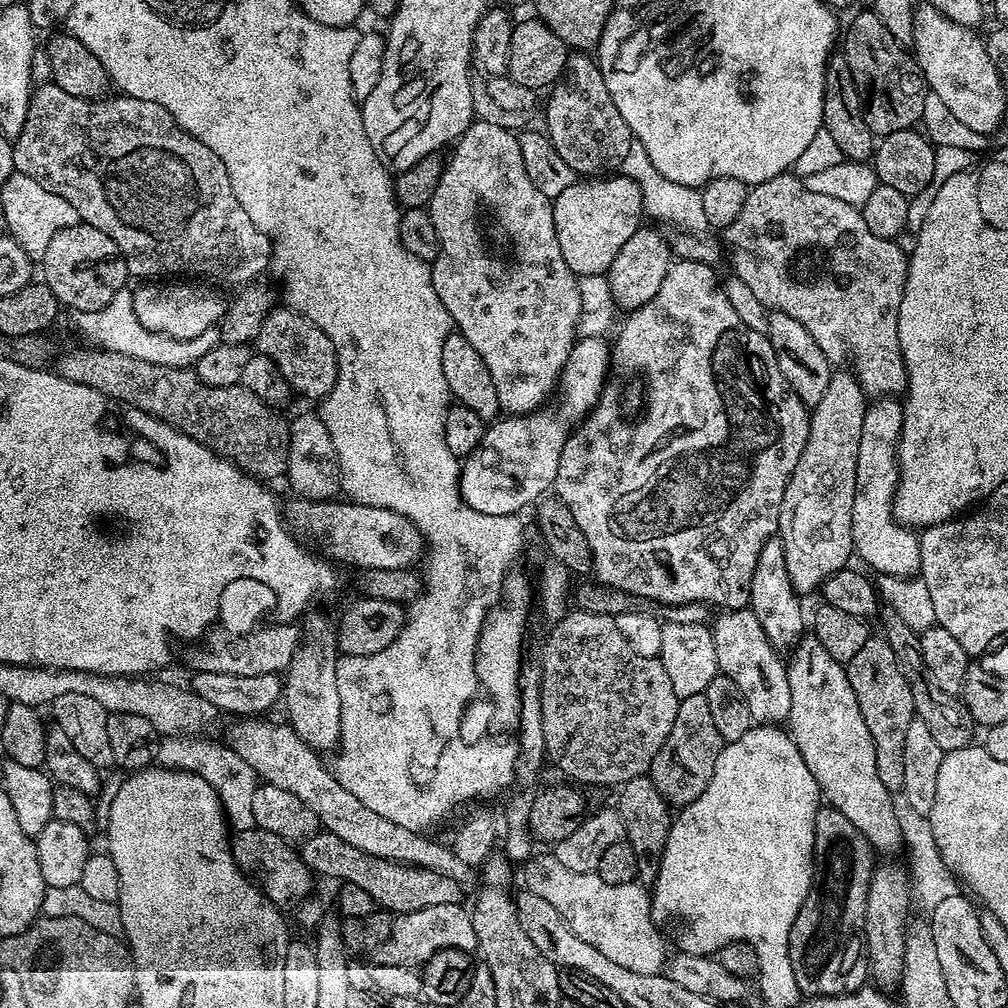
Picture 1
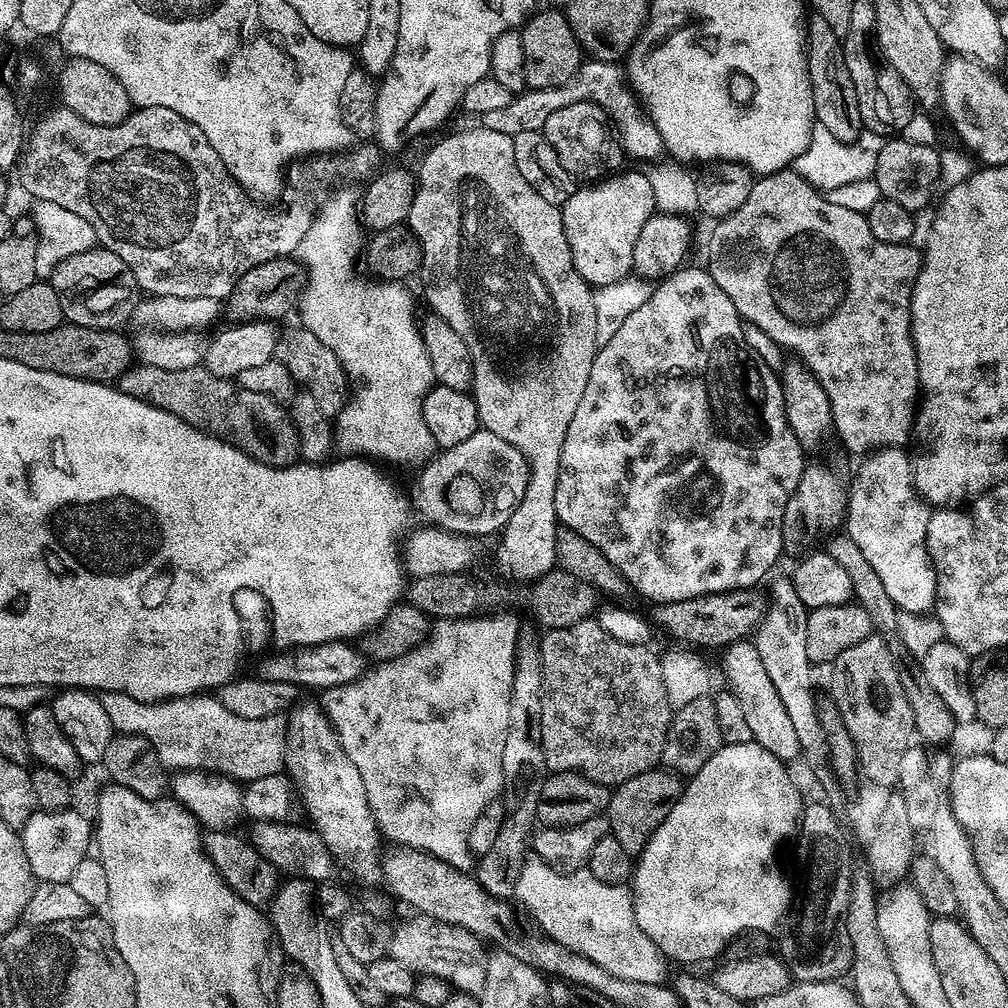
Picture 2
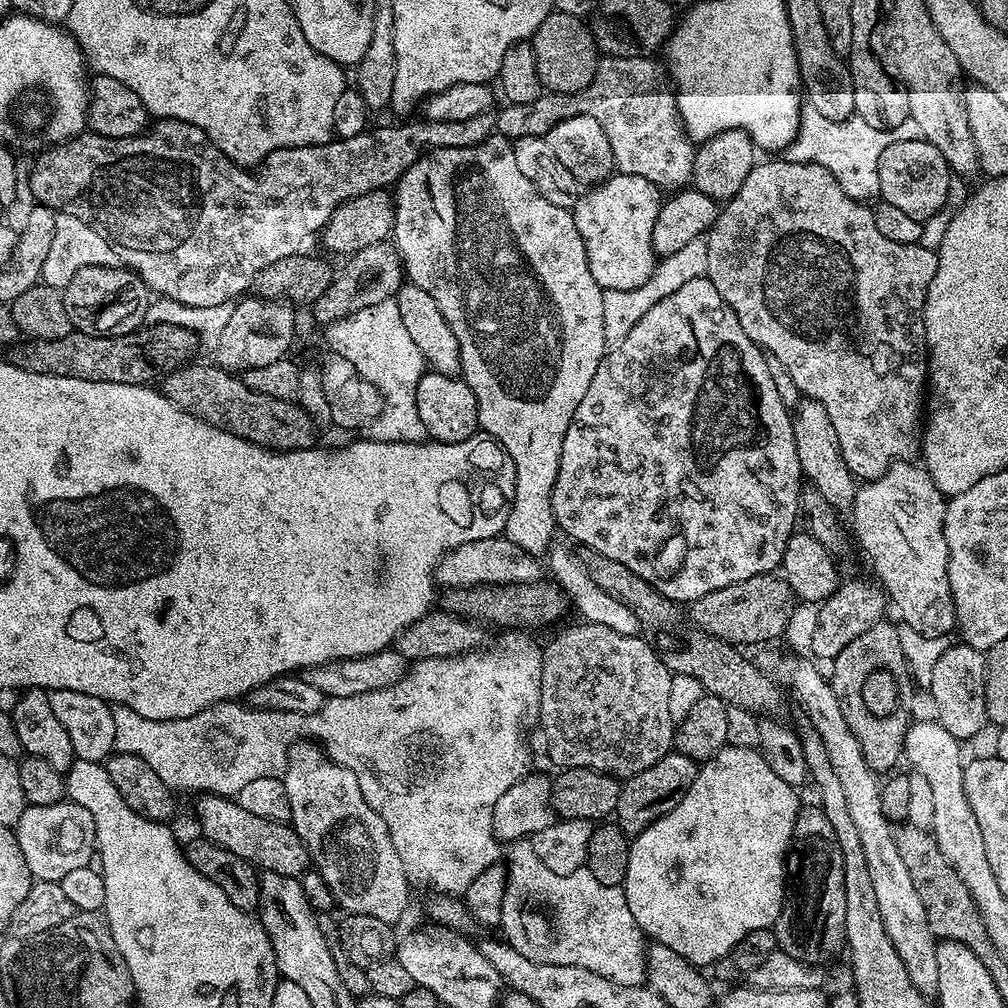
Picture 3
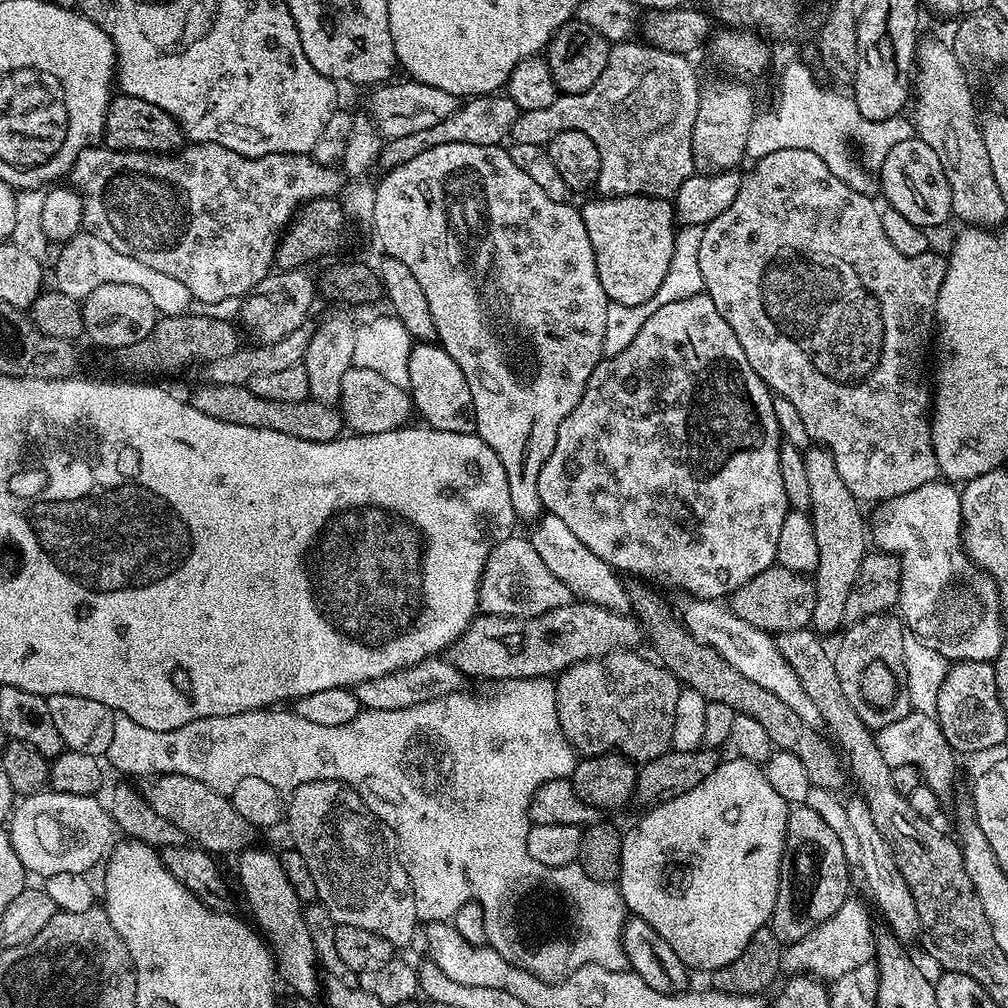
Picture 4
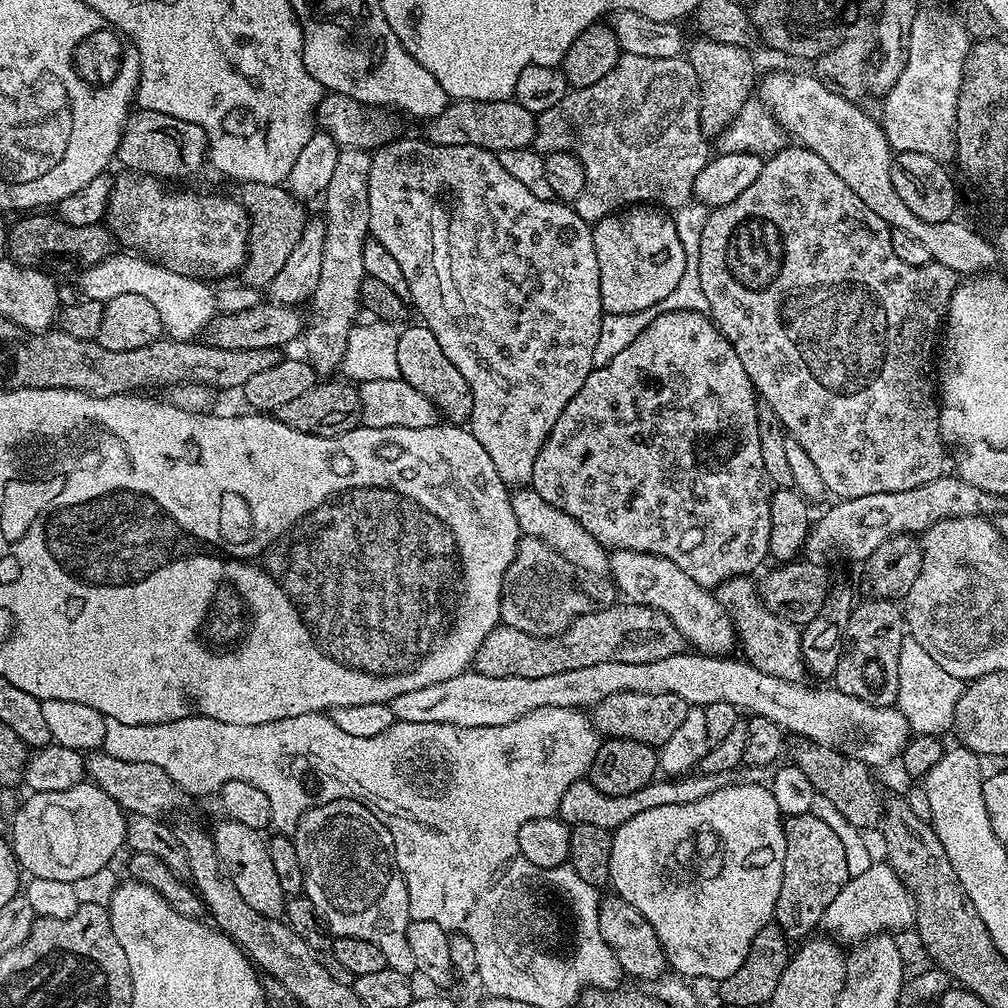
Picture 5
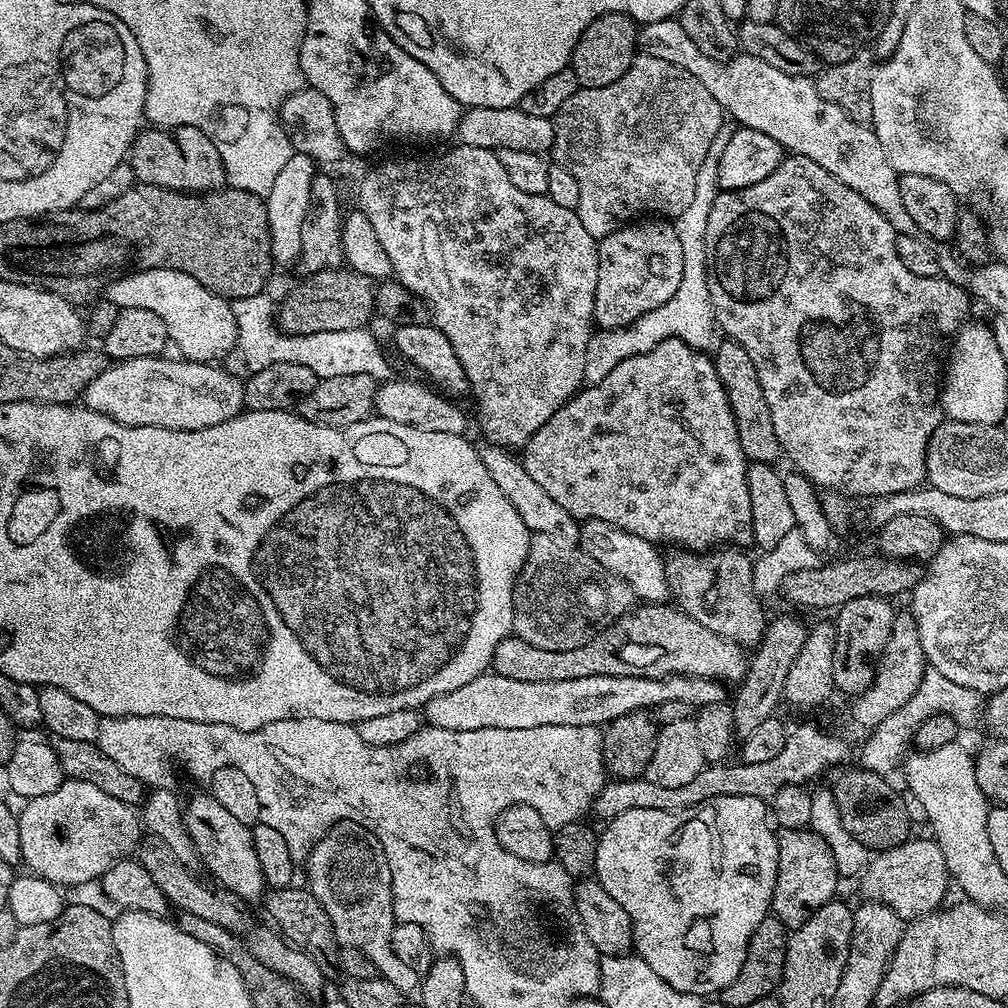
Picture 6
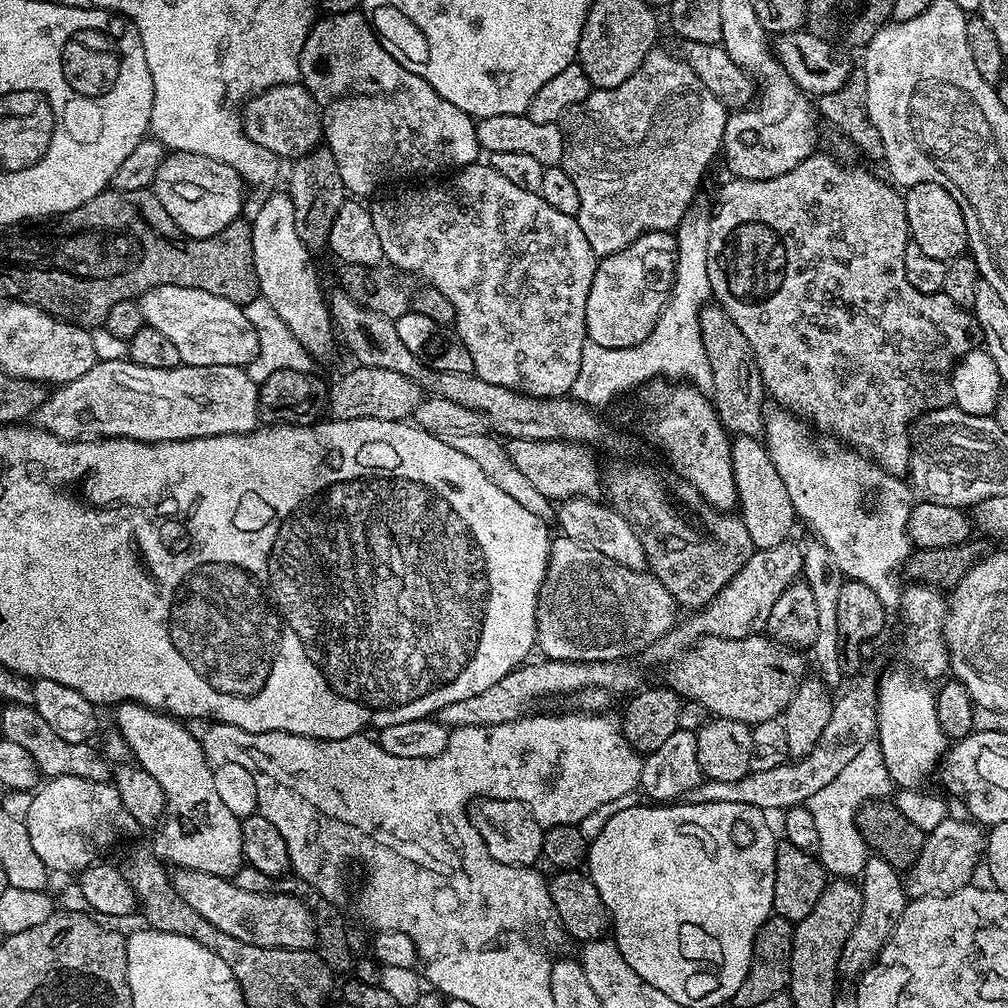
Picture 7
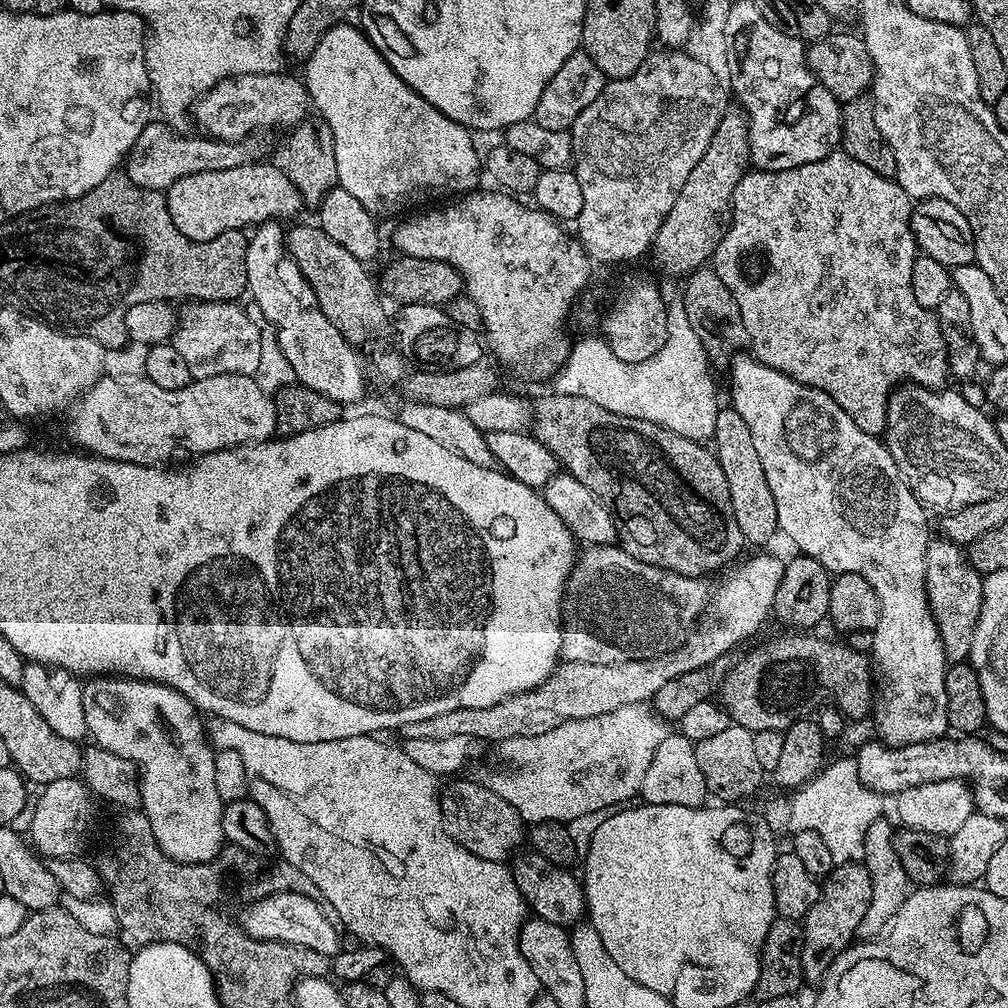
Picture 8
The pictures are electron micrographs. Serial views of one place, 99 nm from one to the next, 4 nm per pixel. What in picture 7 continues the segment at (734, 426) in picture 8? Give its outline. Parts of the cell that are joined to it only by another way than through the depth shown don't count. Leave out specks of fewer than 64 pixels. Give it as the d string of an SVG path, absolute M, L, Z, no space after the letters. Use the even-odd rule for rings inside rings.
M733 435L731 441L730 462L734 466L738 515L750 534L753 549L785 543L791 537L788 535L792 527L798 524L798 517L790 502L790 494L786 494L782 478L778 478L778 466L774 466L763 439Z

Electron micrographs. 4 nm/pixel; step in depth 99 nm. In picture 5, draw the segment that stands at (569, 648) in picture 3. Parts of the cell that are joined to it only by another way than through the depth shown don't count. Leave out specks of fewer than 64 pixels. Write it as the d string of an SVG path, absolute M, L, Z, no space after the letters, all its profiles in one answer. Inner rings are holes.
M619 692L592 705L590 721L601 737L659 746L668 741L670 734L674 734L682 718L686 718L689 707L685 700L670 693Z

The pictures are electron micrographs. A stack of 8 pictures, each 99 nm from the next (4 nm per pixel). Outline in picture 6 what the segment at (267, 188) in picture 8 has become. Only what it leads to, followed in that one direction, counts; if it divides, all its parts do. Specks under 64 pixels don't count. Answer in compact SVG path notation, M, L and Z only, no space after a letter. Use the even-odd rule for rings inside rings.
M194 126L171 130L145 127L132 144L130 163L139 183L162 186L175 192L203 194L217 191L226 184L222 154L218 154L211 138Z

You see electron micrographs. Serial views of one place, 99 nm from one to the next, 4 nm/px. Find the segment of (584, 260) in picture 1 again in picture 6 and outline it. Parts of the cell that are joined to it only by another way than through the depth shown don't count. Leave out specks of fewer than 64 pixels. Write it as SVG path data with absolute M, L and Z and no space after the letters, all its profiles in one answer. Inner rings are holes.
M644 218L641 219L639 222L629 222L625 224L623 228L614 230L613 232L611 232L611 234L609 234L609 236L603 237L603 239L599 241L596 253L598 254L598 286L596 287L596 293L594 294L594 314L592 315L592 319L597 329L603 330L606 328L624 328L628 324L632 324L638 318L642 318L643 316L655 313L657 310L660 310L660 309L655 310L655 308L660 308L663 306L663 304L668 304L670 302L673 303L676 291L678 290L678 286L682 282L682 274L684 273L684 255L682 254L682 245L680 245L678 242L678 234L676 233L675 223L669 222L667 219L664 218Z

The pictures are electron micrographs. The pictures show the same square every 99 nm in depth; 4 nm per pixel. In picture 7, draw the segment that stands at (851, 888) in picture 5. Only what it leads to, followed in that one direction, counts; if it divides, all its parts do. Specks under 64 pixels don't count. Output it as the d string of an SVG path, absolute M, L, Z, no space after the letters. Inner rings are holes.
M949 818L924 837L924 845L917 860L906 872L906 891L909 897L945 896L954 890L962 890L973 883L976 867L981 867L986 856L986 832L971 819Z

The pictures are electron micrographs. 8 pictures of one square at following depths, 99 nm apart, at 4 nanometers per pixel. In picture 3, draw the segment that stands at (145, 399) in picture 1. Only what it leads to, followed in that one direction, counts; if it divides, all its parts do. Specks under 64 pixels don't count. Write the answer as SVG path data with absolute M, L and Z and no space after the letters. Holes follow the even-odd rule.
M189 362L163 377L164 397L174 402L174 406L186 410L186 414L194 414L194 418L210 426L218 426L218 430L263 448L271 448L273 452L293 452L299 448L311 448L317 443L316 423L299 404L291 400L266 398L266 394L250 390L250 386L246 386L239 375L215 363L196 363Z

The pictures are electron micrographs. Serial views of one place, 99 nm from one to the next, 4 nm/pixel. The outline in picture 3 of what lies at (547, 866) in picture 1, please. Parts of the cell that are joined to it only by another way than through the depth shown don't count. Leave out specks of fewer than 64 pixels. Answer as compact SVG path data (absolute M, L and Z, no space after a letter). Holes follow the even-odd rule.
M531 843L509 847L506 859L507 877L499 922L505 943L518 950L523 957L548 965L582 965L604 968L607 975L614 975L620 985L640 985L647 981L647 941L634 921L621 887L603 886L582 867L572 874L555 874L541 861Z

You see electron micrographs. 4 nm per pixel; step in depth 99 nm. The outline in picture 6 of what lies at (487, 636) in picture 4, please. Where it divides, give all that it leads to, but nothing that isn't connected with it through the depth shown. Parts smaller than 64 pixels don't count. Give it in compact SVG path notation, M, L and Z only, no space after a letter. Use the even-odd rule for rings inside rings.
M665 602L637 607L611 628L604 629L574 650L542 650L542 646L530 646L530 642L513 634L498 642L490 668L495 675L514 678L518 682L570 682L570 678L590 678L594 674L660 676L667 672L740 682L749 663L745 649L739 644L714 634L714 630L702 626L702 622L694 622L694 618L680 611L679 607Z

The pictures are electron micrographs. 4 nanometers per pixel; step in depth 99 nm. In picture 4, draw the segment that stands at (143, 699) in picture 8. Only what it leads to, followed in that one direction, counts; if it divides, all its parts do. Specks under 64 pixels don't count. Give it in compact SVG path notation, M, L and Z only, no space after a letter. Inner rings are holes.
M260 847L245 848L238 856L240 865L236 868L236 876L240 879L244 900L252 911L251 919L255 927L263 934L274 953L279 979L283 983L285 980L294 991L300 992L296 994L301 997L315 997L315 992L319 993L322 988L322 972L318 967L310 930L306 930L304 905L300 903L298 894L294 894L294 886L290 886L290 878L286 878L286 870L282 870L279 855Z

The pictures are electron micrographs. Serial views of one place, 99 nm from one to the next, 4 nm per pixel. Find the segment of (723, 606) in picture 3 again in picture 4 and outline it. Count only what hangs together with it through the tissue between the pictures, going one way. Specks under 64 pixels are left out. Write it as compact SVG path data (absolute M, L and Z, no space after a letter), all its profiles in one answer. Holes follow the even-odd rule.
M773 566L762 570L762 574L754 574L746 586L738 586L731 594L730 607L742 622L750 622L750 626L769 634L779 634L811 625L815 597L815 583L805 573Z

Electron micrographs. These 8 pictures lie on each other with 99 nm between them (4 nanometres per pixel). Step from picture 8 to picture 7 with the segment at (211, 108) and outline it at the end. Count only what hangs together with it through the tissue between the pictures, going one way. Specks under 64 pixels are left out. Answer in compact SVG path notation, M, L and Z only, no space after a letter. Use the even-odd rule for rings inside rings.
M303 83L275 84L264 92L257 92L246 104L246 131L248 137L255 142L266 146L277 158L295 158L304 156L307 152L313 152L315 148L321 147L324 134L324 121L320 114L320 107L316 99L308 93Z

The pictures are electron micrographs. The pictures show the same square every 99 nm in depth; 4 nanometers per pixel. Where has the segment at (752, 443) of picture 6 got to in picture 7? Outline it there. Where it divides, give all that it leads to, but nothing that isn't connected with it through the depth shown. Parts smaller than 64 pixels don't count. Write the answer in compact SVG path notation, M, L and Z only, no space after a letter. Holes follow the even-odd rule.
M715 302L705 304L700 311L700 329L702 347L706 350L706 359L710 361L710 399L717 418L733 435L759 437L764 431L766 389L754 350L750 350L750 342L746 342L742 330L738 330L734 318L730 318L730 314L726 314L726 310Z

